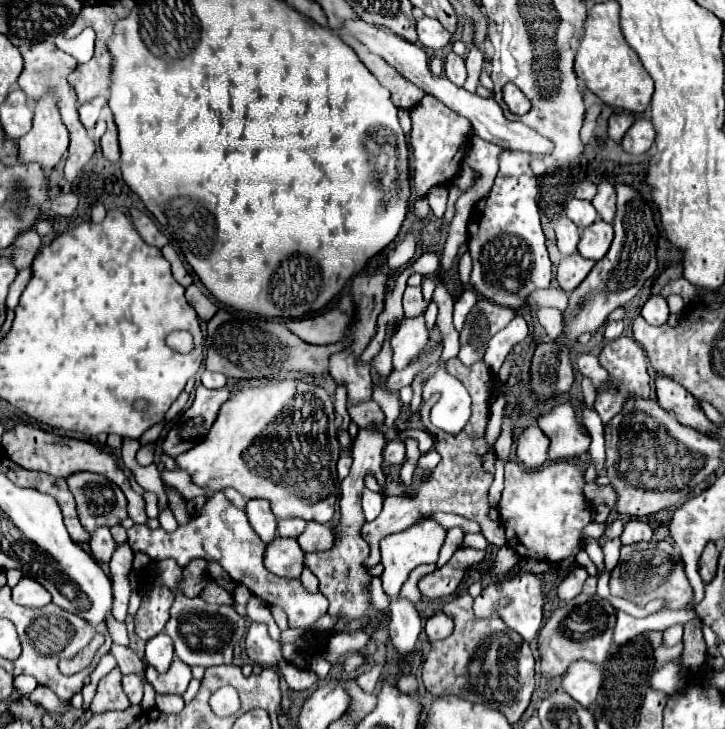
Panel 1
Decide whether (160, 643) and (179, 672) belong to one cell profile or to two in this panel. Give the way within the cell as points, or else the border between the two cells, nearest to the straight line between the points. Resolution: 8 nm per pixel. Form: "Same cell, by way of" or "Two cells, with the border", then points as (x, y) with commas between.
Two cells, with the border (146, 666), (154, 667), (159, 673), (166, 673), (169, 670), (171, 663), (173, 662), (174, 656)

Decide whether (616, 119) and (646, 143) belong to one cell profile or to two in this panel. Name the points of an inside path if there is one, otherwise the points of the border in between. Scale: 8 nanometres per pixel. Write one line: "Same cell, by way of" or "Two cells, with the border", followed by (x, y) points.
Two cells, with the border (620, 143), (625, 133), (628, 132), (629, 127), (636, 121), (637, 115)

